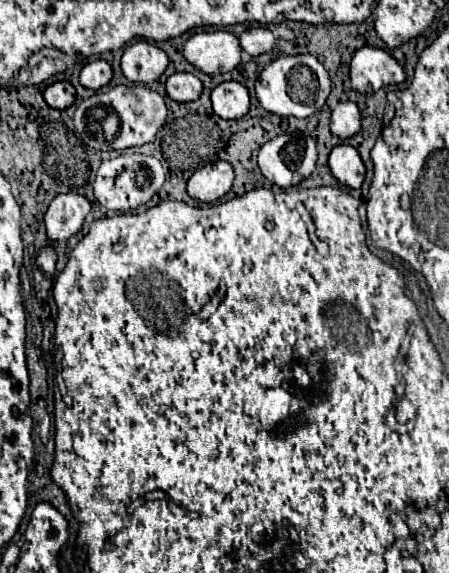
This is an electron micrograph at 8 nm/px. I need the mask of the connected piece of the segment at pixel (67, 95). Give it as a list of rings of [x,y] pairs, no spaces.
[[[62,80],[62,82],[54,82],[52,86],[48,86],[44,90],[44,100],[48,106],[58,108],[58,110],[66,110],[68,106],[74,104],[76,100],[76,90],[70,82]]]

